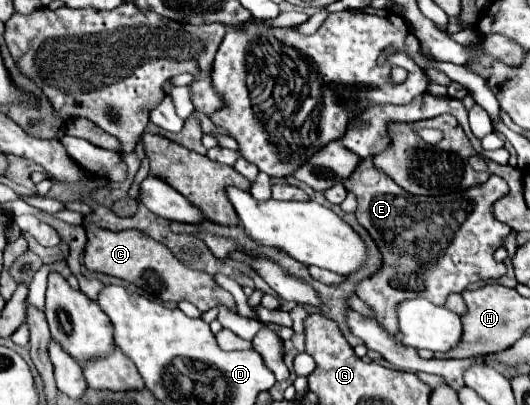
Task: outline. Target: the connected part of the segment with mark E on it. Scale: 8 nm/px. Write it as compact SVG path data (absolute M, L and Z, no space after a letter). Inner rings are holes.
M365 158L365 160L363 160L363 162L361 162L361 164L359 164L359 166L357 166L357 170L355 170L355 174L351 174L351 176L353 176L353 178L349 178L349 180L345 180L345 184L343 184L343 186L345 186L345 188L347 188L347 190L351 190L351 192L353 192L353 194L355 194L355 196L357 196L357 210L355 210L355 216L357 216L357 220L359 220L359 224L361 224L361 226L365 226L365 228L367 228L367 230L369 230L369 234L371 234L371 236L373 236L373 238L375 238L375 242L377 242L377 246L379 246L379 250L381 250L381 254L383 254L383 268L381 268L381 272L379 272L379 274L375 274L375 276L373 276L373 278L367 278L367 280L363 280L363 282L359 282L359 284L357 284L357 296L359 296L359 298L363 298L363 302L367 302L367 304L369 304L369 306L371 306L371 308L373 308L373 310L375 310L375 320L377 320L377 322L379 322L379 324L381 324L381 326L383 326L383 328L385 328L385 330L387 330L387 332L391 332L391 334L397 334L397 330L399 330L399 328L397 328L397 324L395 324L395 306L399 306L399 302L405 302L405 300L407 300L407 298L427 298L427 268L445 268L445 272L443 272L443 274L447 274L447 276L443 276L443 282L447 282L447 284L449 284L449 288L451 288L451 290L455 290L455 292L463 292L463 290L465 290L465 288L467 288L467 284L471 284L471 282L479 282L479 280L489 280L489 278L501 278L501 276L503 276L503 274L505 274L505 264L501 264L501 262L495 262L495 260L493 260L493 252L495 252L495 250L497 250L497 248L499 248L499 246L501 246L501 238L503 238L503 236L507 236L507 234L509 234L509 232L511 232L511 228L509 228L509 226L507 226L507 224L503 224L503 222L499 222L499 220L495 220L495 218L493 218L493 212L491 212L491 204L493 204L493 202L495 202L495 200L499 200L499 198L501 198L501 196L505 196L505 194L507 194L507 190L509 190L509 186L507 186L507 182L503 182L503 178L499 178L499 176L489 176L489 180L487 180L487 182L485 182L485 184L481 184L481 186L473 186L473 188L471 188L471 190L463 190L463 192L455 192L455 194L443 194L443 196L413 196L413 194L409 194L409 192L407 192L407 190L403 190L403 188L401 188L401 186L397 186L397 184L395 184L395 182L393 182L393 180L391 180L391 178L389 178L389 176L387 176L387 174L385 174L385 172L381 172L381 170L377 170L377 168L375 168L375 166L373 166L373 162L371 162L371 158ZM441 240L449 240L449 244L451 244L451 248L449 248L449 250L445 250L445 252L443 252L443 248L439 248L439 246L441 246L441 244L435 244L435 242L441 242Z

